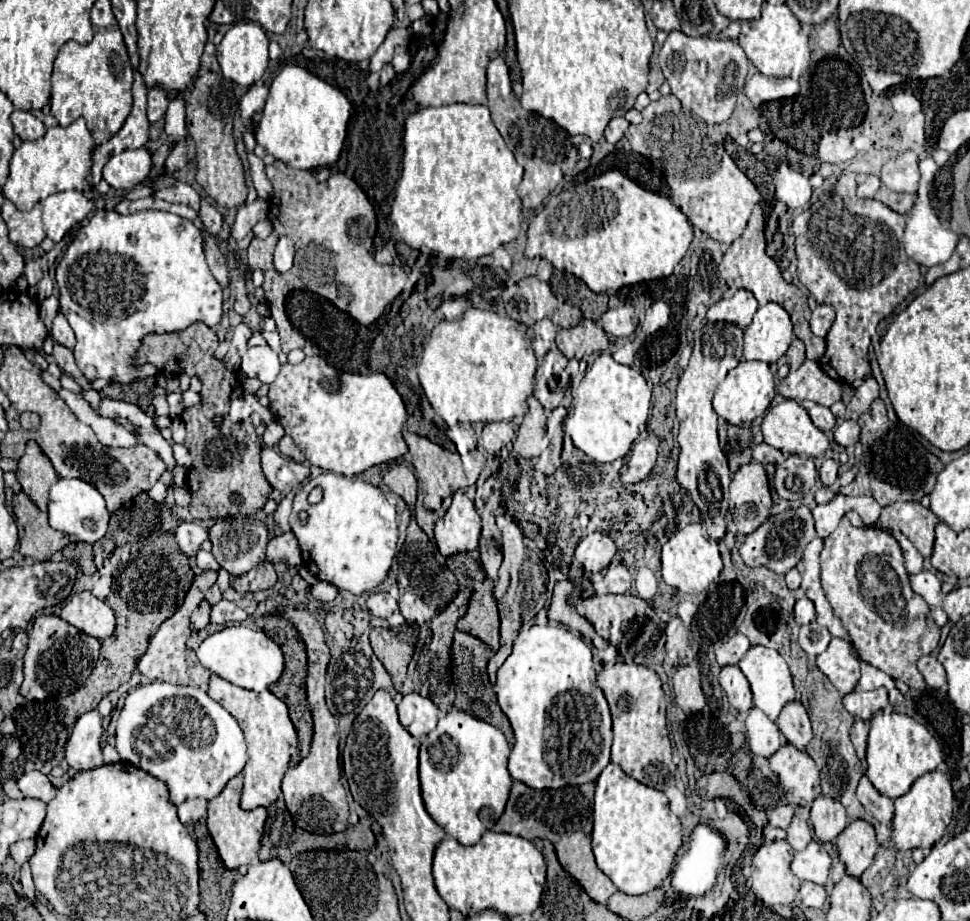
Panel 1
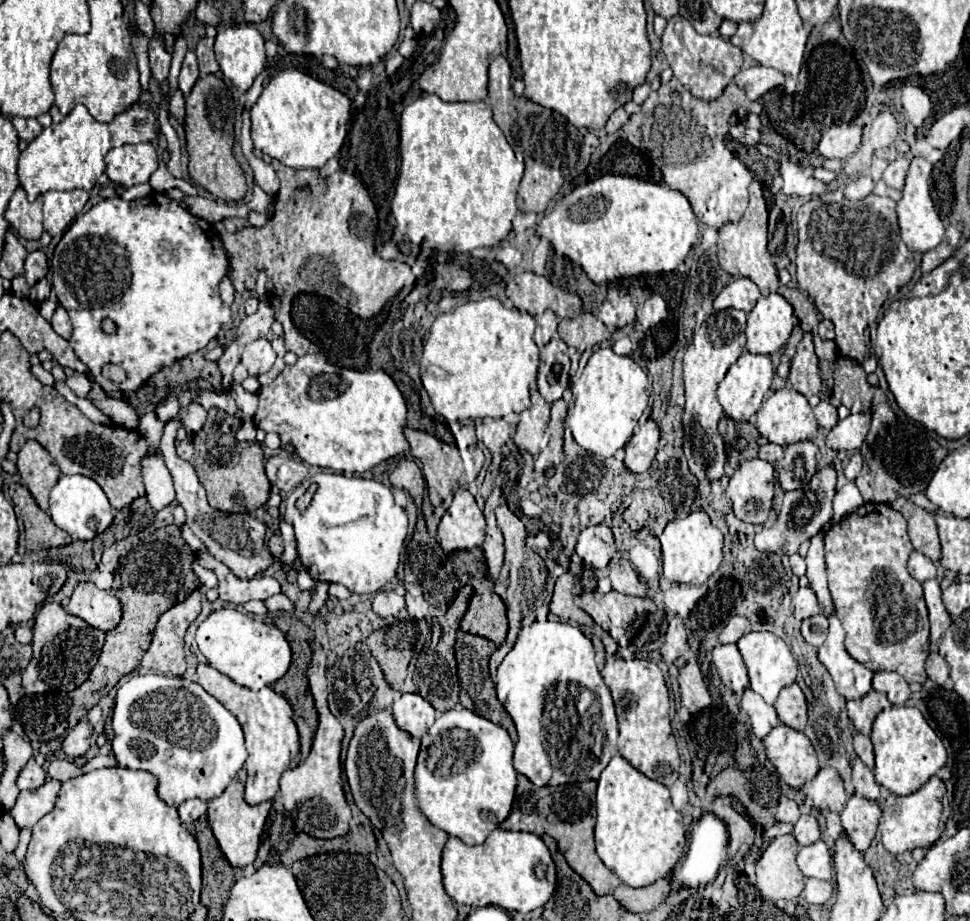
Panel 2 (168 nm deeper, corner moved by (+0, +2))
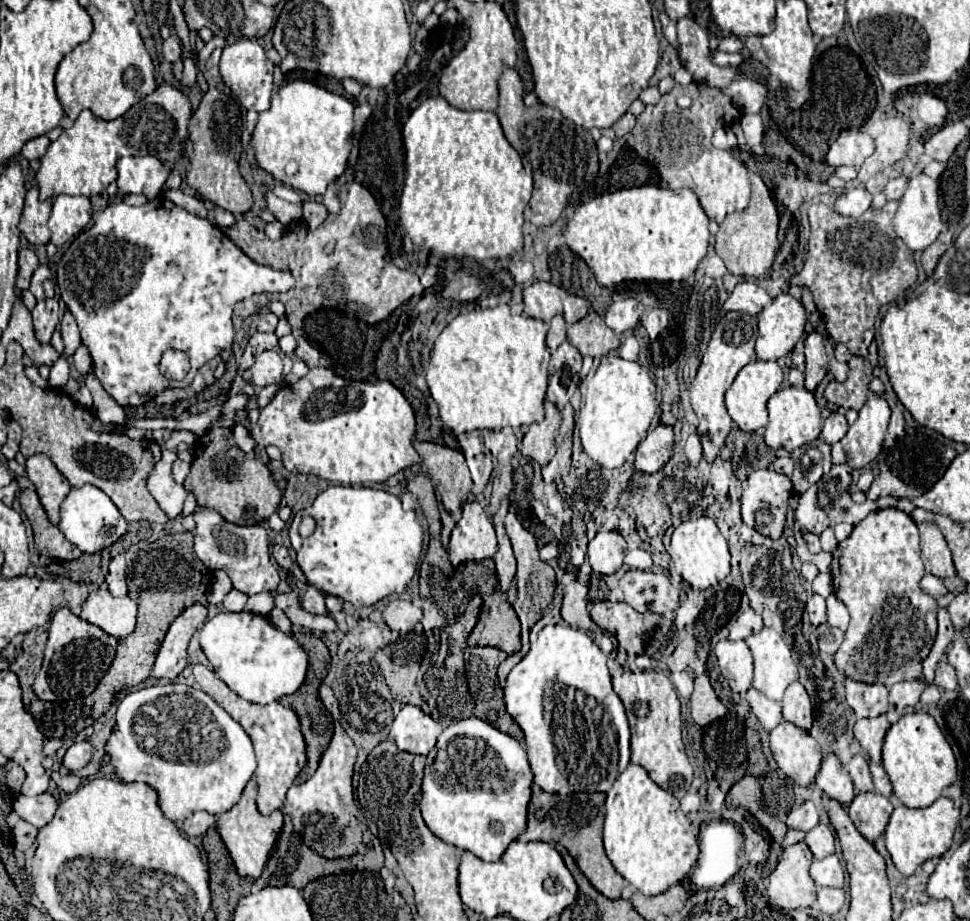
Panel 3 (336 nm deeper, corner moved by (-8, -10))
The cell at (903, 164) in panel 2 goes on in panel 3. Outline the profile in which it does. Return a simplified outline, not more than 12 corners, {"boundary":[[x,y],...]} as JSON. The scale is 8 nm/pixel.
{"boundary":[[905,176],[889,180],[887,200],[901,200],[905,194]]}

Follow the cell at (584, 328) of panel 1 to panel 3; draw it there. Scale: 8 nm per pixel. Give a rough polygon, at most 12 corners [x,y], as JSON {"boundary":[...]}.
{"boundary":[[595,312],[567,328],[583,356],[601,358],[619,348],[619,336]]}

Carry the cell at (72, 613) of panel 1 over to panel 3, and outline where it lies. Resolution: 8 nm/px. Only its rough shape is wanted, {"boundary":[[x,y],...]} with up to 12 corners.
{"boundary":[[107,588],[89,594],[79,618],[121,640],[135,628],[137,604]]}

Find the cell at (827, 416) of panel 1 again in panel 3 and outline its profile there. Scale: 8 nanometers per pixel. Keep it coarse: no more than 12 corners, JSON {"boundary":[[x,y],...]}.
{"boundary":[[833,412],[823,426],[821,438],[835,444],[847,432],[843,414]]}

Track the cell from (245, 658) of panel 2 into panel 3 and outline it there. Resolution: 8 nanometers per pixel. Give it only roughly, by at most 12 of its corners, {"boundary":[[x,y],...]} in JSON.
{"boundary":[[221,612],[199,642],[243,700],[305,680],[305,650],[263,616]]}

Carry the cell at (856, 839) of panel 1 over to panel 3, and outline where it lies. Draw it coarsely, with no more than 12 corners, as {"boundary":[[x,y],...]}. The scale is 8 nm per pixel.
{"boundary":[[865,792],[847,808],[871,844],[885,832],[893,802]]}

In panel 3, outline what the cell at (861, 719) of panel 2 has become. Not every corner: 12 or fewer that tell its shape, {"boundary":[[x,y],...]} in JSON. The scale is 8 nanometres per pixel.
{"boundary":[[887,714],[861,718],[853,728],[869,760],[881,762]]}

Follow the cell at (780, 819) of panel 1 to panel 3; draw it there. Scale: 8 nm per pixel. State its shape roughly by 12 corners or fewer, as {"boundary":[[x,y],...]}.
{"boundary":[[813,802],[793,808],[785,820],[789,828],[811,830],[819,822]]}

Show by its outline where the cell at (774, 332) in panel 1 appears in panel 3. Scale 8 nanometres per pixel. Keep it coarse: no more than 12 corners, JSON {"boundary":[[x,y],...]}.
{"boundary":[[779,294],[757,316],[757,358],[787,356],[805,308]]}

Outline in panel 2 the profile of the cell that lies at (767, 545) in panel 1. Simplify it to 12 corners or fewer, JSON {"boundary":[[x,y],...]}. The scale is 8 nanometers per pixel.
{"boundary":[[819,468],[785,492],[755,548],[787,556],[831,520],[837,472]]}

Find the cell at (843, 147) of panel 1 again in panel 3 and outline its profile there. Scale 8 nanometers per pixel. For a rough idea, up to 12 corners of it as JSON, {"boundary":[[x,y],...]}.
{"boundary":[[843,130],[827,164],[859,168],[873,154],[873,138]]}

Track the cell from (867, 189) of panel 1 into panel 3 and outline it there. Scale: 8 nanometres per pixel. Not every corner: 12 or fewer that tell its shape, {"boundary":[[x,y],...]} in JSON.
{"boundary":[[863,188],[845,190],[835,210],[843,216],[861,216],[873,196]]}

